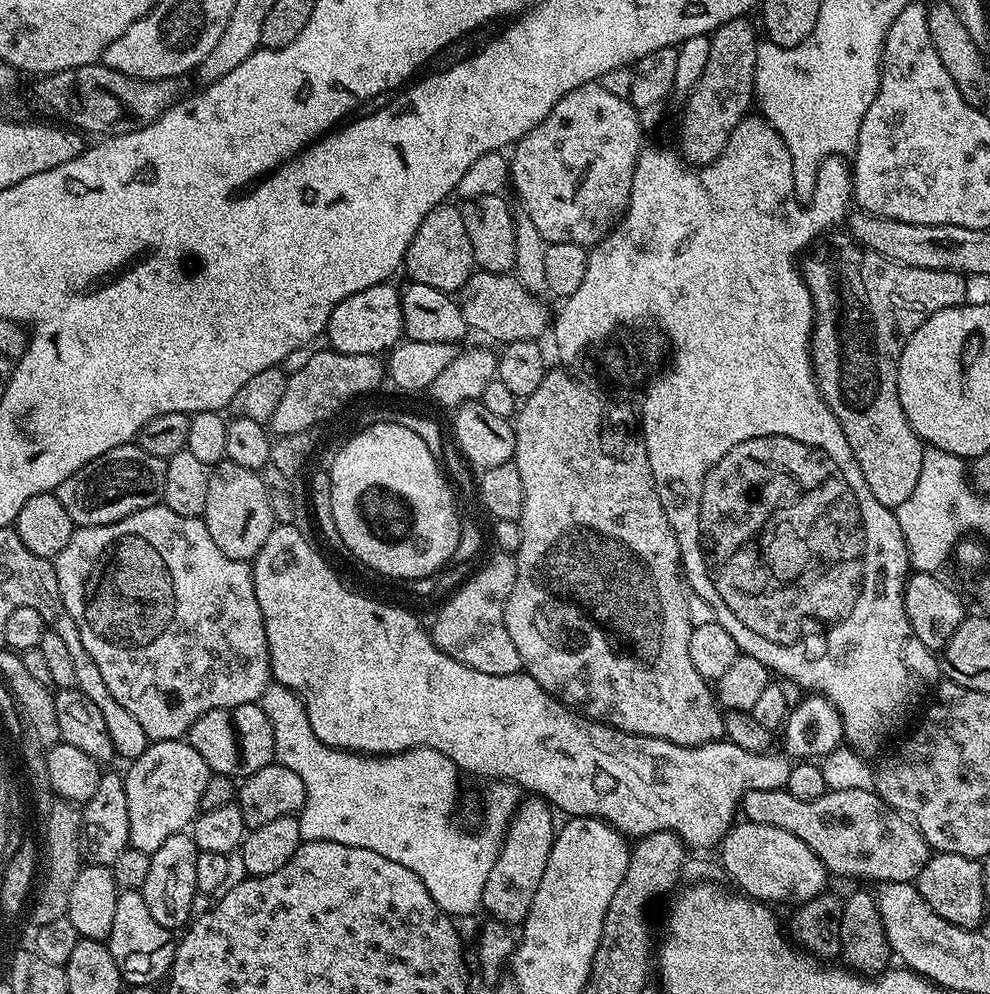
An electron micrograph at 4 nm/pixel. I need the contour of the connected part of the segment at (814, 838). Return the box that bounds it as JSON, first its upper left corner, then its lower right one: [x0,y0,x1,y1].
[742,786,930,883]

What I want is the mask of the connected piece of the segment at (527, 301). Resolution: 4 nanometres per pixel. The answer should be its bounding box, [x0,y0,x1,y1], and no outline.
[458,271,550,345]

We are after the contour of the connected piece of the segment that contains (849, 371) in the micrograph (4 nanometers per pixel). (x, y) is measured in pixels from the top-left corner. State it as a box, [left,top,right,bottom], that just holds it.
[802,238,968,510]

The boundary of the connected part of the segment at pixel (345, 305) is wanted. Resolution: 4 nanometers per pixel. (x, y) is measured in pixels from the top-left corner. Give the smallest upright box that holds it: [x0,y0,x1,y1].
[326,282,404,354]

